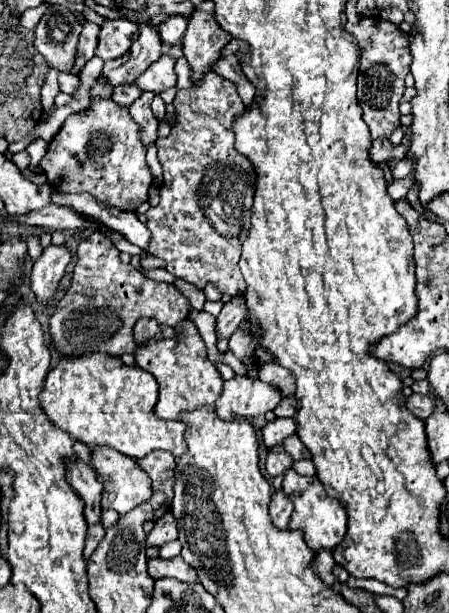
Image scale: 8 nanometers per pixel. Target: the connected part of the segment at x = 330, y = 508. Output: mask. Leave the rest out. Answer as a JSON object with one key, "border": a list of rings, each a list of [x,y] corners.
{"border":[[[290,468],[284,474],[282,492],[294,504],[294,512],[292,512],[292,518],[290,518],[290,530],[302,530],[304,542],[308,542],[308,548],[312,548],[312,550],[320,550],[320,548],[332,550],[336,544],[342,542],[342,538],[346,534],[346,510],[336,498],[328,496],[328,492],[324,490],[324,484],[316,476],[314,478],[300,476],[296,470]]]}

